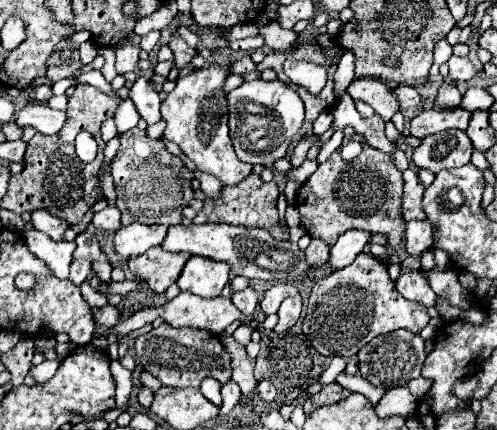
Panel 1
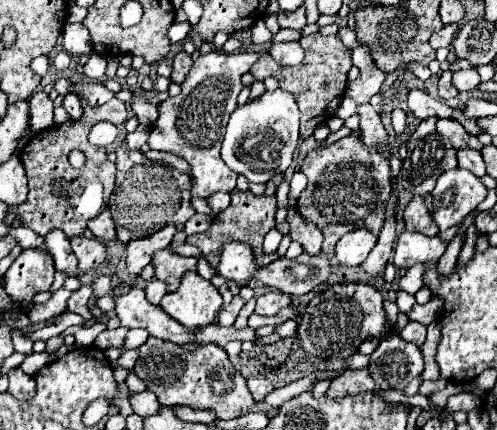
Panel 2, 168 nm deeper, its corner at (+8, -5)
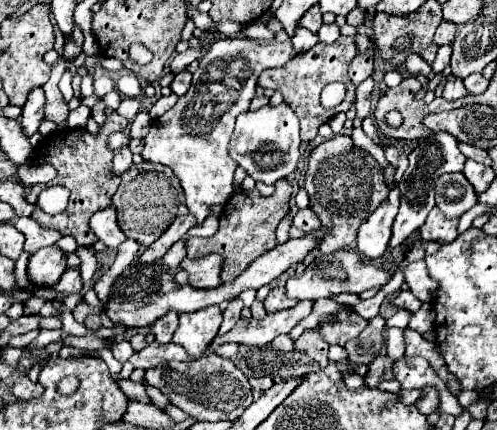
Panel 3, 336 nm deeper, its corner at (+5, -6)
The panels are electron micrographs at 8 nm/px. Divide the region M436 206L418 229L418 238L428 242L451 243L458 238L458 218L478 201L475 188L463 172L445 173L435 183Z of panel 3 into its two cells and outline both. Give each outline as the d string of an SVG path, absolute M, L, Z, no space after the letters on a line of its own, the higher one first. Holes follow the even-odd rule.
M463 172L445 173L435 183L436 207L448 219L461 217L478 201L475 188L468 183Z
M433 206L427 220L418 229L418 238L428 242L451 243L458 238L458 218L448 219L438 207Z

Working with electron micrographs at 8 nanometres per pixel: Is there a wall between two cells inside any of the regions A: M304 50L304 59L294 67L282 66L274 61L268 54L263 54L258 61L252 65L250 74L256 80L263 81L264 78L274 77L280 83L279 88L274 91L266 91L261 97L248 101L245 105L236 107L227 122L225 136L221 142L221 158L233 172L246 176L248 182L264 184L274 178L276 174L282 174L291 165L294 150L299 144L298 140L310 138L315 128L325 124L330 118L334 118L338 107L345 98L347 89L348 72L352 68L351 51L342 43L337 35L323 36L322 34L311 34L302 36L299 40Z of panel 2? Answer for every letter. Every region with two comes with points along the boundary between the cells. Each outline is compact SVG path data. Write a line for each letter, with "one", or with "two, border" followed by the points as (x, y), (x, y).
A: two, border (279, 88), (288, 91), (295, 100), (300, 113), (298, 132), (301, 136)

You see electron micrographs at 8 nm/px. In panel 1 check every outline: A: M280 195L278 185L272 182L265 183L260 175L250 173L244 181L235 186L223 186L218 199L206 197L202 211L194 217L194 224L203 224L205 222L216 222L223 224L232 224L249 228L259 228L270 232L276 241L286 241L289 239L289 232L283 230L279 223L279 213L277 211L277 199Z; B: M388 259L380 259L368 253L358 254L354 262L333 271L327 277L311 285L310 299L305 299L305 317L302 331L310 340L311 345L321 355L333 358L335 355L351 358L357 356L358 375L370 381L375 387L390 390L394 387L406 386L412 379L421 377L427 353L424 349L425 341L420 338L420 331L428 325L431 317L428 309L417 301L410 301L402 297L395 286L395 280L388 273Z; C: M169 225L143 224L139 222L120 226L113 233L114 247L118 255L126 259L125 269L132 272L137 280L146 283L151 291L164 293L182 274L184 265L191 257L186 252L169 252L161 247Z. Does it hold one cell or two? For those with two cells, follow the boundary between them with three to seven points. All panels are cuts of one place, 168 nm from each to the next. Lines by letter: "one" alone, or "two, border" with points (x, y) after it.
A: one
B: two, border (418, 334), (403, 327), (383, 332), (374, 336), (357, 355)
C: two, border (160, 245), (152, 246), (140, 254), (125, 258)

